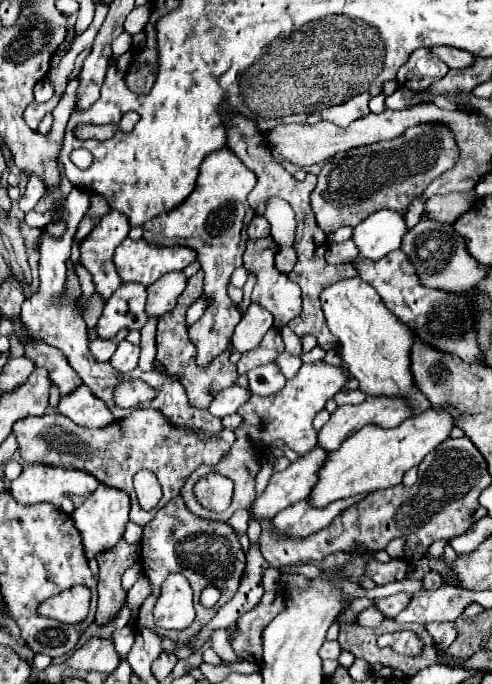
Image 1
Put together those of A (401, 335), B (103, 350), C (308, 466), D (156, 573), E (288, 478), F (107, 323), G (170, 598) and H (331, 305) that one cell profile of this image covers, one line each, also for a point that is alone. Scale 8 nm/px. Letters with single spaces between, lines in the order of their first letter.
A H
B
C E
D
F
G

